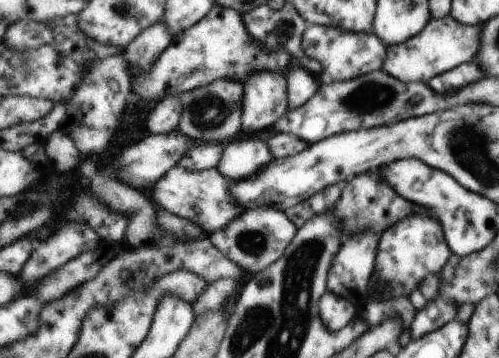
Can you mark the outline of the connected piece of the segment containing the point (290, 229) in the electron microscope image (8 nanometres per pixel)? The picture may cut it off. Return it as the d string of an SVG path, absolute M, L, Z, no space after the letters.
M269 206L247 209L245 213L241 213L241 217L237 217L232 224L229 224L229 229L219 231L211 239L223 253L228 254L229 259L237 261L241 269L249 273L259 273L265 271L283 255L283 251L293 241L297 230L282 209Z

